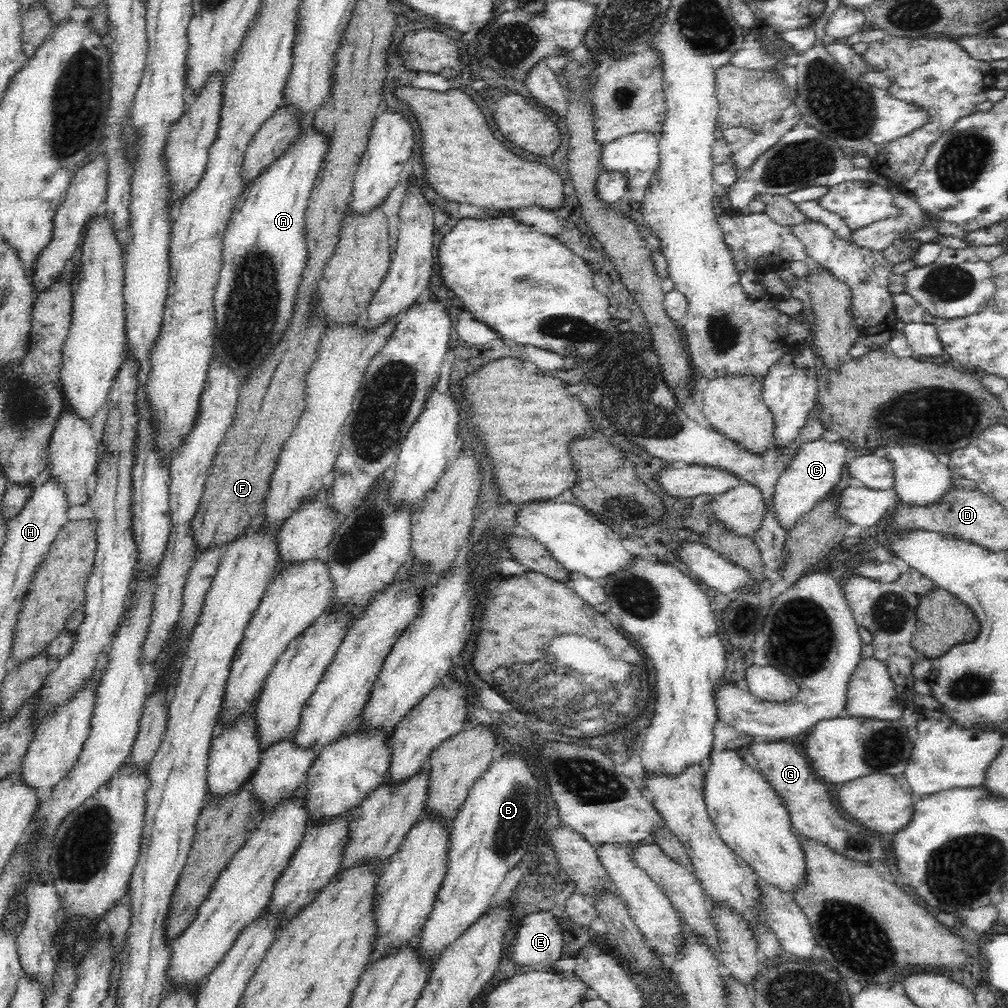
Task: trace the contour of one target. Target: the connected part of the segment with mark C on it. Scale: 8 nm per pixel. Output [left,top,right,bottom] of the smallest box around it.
[772,439,848,532]

